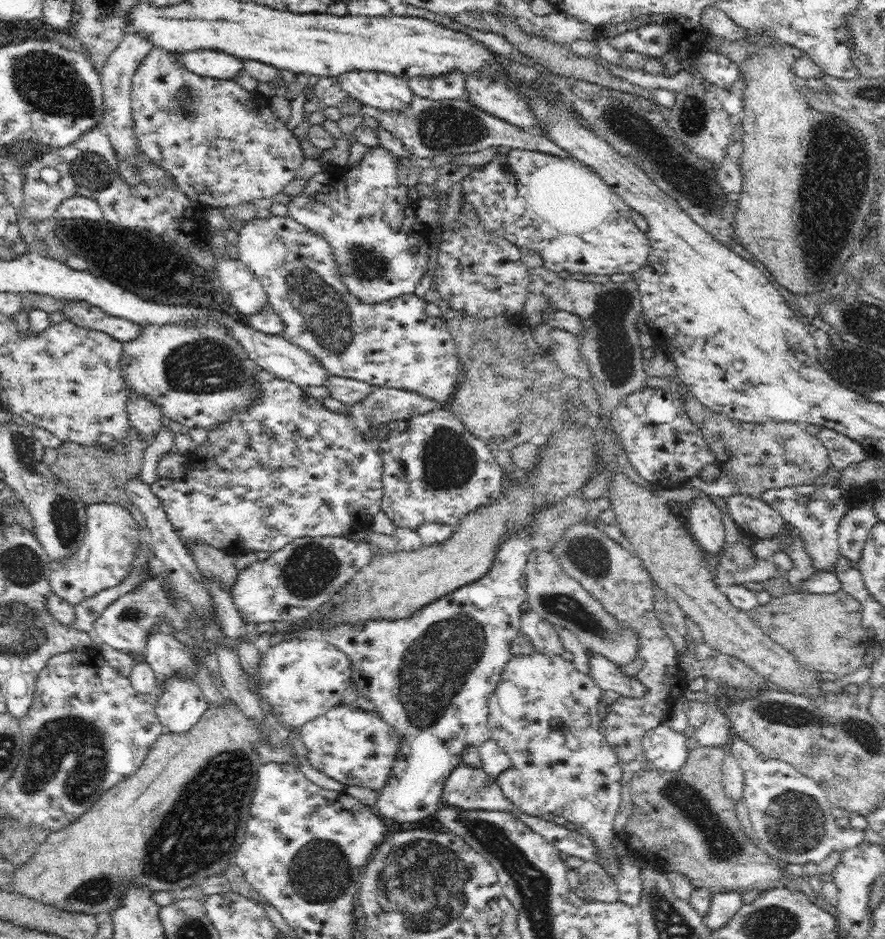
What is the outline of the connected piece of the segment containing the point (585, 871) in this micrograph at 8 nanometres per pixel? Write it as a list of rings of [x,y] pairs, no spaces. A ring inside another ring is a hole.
[[[585,861],[579,871],[578,890],[582,890],[594,901],[616,902],[619,900],[617,884],[608,871],[597,862]]]

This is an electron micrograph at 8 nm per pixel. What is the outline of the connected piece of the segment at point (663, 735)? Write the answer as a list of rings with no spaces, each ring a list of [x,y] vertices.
[[[666,722],[661,723],[643,737],[643,754],[653,768],[676,772],[684,767],[689,756],[686,740],[684,733],[670,729]]]

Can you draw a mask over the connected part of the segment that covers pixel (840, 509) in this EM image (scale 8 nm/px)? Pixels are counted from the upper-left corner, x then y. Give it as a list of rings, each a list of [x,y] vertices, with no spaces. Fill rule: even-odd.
[[[800,484],[770,488],[760,498],[777,510],[786,523],[798,530],[805,542],[806,550],[815,566],[815,570],[834,572],[834,564],[838,562],[841,552],[838,544],[838,526],[842,517],[852,507],[848,500],[848,491],[839,486]]]

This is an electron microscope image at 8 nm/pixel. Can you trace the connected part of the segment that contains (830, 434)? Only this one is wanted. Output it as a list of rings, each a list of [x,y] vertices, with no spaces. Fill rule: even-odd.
[[[826,427],[821,428],[818,438],[828,449],[832,466],[840,471],[849,464],[862,462],[868,457],[860,443],[835,430]]]

